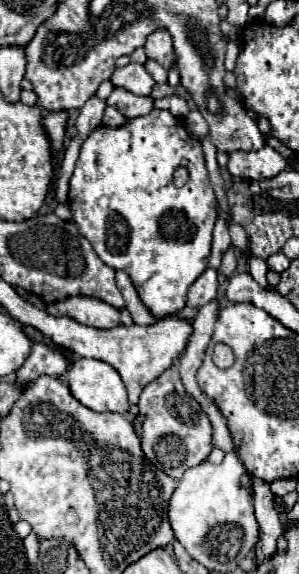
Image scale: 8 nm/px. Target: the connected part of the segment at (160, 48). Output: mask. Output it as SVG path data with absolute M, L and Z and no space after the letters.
M158 29L158 31L150 33L150 37L146 39L144 49L146 49L148 59L158 61L166 69L172 67L172 63L174 63L174 49L172 49L172 37L170 37L170 33L166 29Z

